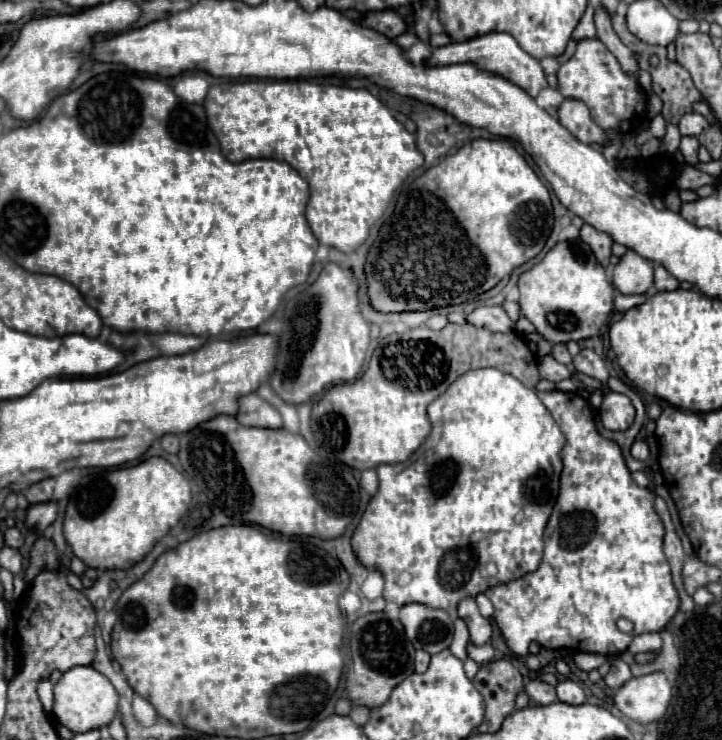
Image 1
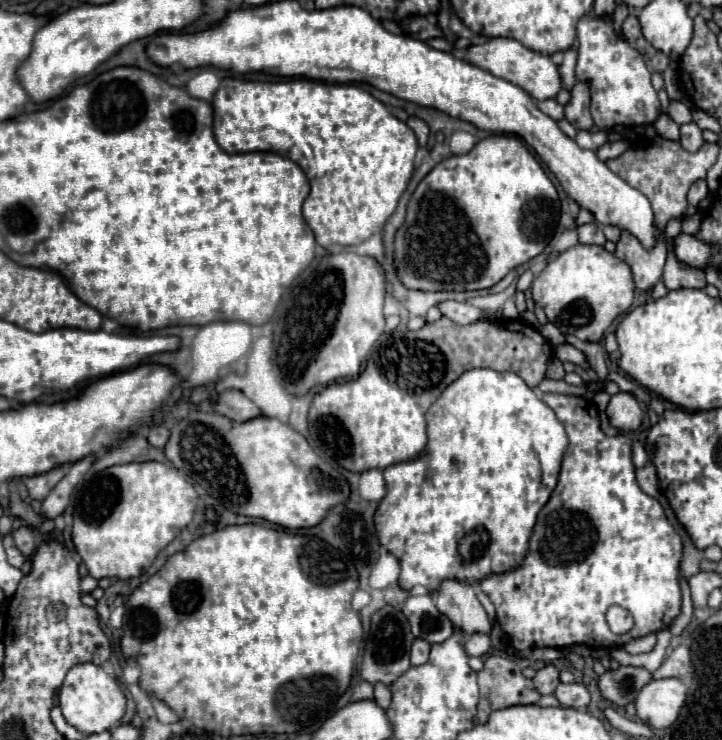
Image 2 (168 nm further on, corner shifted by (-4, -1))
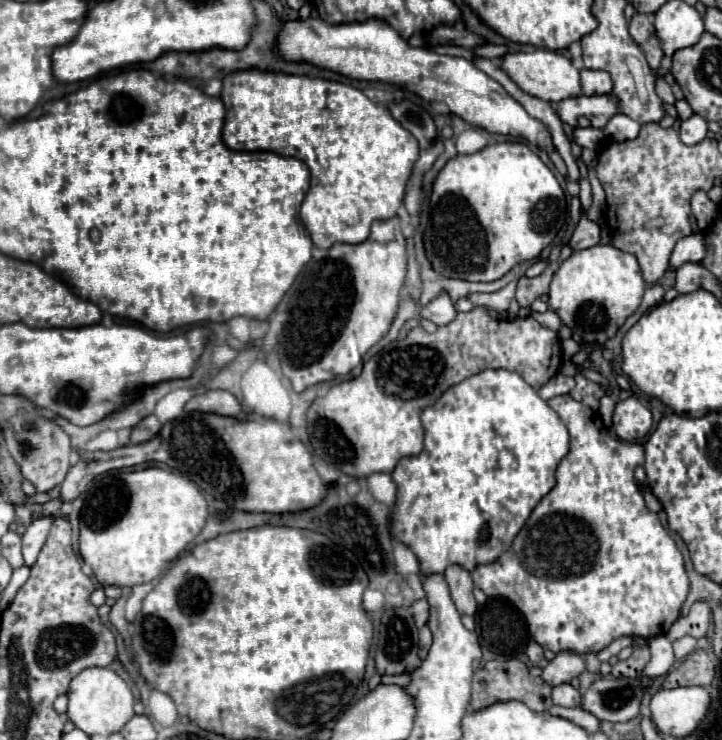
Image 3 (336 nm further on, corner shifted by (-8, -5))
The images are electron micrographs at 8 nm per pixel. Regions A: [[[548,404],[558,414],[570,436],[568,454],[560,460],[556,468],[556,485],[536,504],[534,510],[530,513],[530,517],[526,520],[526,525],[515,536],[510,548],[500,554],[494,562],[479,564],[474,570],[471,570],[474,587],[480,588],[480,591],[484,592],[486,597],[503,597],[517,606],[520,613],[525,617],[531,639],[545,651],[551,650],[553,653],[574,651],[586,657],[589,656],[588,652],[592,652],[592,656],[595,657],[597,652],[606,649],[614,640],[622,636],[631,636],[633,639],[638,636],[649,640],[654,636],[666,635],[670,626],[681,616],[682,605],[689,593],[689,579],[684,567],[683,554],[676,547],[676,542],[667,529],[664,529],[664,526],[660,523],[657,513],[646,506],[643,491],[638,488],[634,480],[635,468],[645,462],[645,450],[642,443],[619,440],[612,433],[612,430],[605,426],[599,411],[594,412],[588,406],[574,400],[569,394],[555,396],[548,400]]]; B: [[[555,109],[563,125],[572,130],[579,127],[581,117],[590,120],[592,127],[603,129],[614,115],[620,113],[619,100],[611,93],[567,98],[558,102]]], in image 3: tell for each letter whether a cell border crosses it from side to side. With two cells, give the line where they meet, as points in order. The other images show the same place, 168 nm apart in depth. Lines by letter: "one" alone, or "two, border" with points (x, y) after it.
A: one
B: one

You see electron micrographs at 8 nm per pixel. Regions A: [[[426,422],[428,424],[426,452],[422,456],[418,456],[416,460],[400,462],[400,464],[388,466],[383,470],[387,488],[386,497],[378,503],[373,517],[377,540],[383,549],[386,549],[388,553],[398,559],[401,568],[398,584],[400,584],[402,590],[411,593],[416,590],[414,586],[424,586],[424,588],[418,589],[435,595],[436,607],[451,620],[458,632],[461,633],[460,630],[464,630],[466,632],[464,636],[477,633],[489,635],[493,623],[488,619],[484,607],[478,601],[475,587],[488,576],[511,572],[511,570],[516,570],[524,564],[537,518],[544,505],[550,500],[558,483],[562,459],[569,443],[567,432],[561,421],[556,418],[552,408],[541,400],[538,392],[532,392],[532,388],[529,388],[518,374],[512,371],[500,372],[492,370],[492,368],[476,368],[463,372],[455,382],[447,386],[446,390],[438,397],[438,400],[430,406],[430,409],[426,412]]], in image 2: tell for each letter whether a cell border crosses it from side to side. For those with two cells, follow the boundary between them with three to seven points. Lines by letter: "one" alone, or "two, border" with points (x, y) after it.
A: two, border (474, 587), (470, 583), (457, 579), (445, 579), (439, 585), (435, 595)

